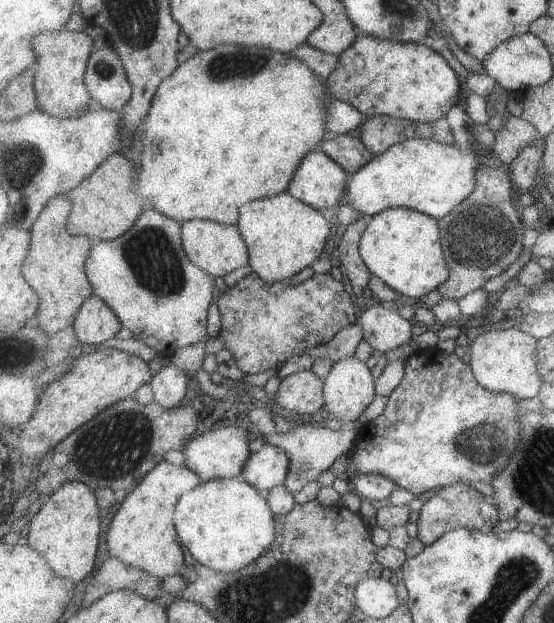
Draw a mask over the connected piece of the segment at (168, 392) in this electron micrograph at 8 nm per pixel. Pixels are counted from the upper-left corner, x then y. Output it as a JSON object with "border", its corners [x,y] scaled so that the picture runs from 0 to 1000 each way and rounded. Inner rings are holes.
{"border":[[[314,583],[289,592],[273,610],[280,629],[280,644],[300,657],[309,657],[329,648],[339,632],[339,612],[343,600]]]}

